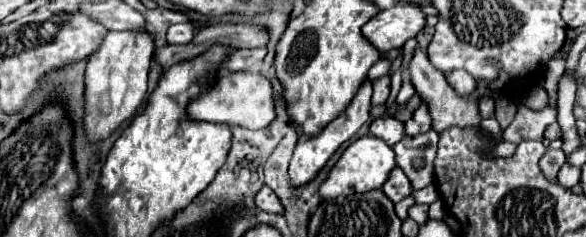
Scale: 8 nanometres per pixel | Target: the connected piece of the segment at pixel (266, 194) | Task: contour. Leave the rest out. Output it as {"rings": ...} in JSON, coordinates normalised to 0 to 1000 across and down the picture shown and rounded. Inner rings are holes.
{"rings":[[[456,781],[439,814],[435,857],[442,882],[449,882],[456,899],[473,899],[473,907],[483,899],[483,865],[476,865],[476,831],[469,831],[469,814]]]}

